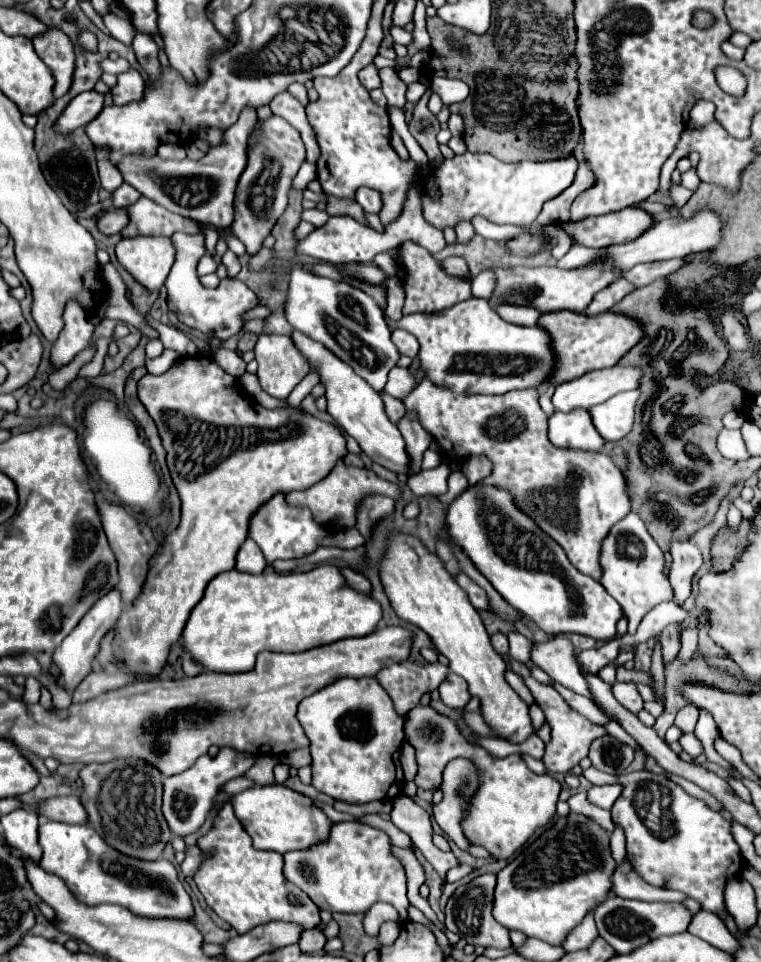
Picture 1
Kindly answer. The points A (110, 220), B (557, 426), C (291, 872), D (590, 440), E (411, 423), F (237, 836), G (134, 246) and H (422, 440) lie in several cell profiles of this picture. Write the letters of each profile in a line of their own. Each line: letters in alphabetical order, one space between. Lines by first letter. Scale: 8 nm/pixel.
A
B D
C
E H
F
G

